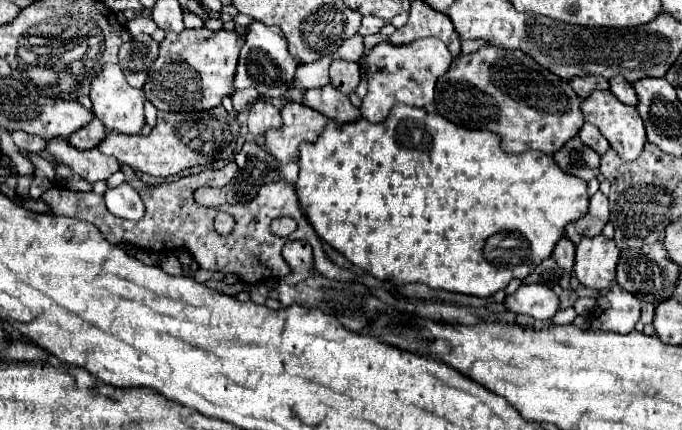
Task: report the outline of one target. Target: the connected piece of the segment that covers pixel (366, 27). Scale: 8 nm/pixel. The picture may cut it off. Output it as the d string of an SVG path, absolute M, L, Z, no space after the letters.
M367 15L363 17L363 23L359 27L359 35L371 35L371 33L379 33L381 29L385 27L385 21L379 19L379 17L373 17L373 15Z

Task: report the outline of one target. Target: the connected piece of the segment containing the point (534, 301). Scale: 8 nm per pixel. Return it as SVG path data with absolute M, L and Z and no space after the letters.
M521 285L515 295L505 297L505 305L513 313L525 313L537 321L549 321L559 311L559 297L545 285Z

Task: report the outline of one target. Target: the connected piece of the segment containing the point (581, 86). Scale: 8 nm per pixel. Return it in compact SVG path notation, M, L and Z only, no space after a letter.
M587 75L587 77L575 77L575 79L571 79L571 87L573 87L573 91L581 99L585 99L595 89L609 89L609 81L607 79L601 79L601 77Z

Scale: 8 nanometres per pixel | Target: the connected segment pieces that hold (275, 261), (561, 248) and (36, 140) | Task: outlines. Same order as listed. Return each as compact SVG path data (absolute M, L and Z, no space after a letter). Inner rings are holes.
M229 163L223 169L207 169L203 173L197 175L187 175L181 177L177 181L171 183L161 183L155 185L147 191L141 191L141 199L147 207L147 213L141 221L127 221L121 217L113 217L105 203L103 197L95 195L95 193L75 193L63 187L51 187L49 191L43 193L43 201L53 209L53 215L63 215L63 217L77 217L81 221L89 221L93 223L101 235L113 243L133 243L137 247L143 249L187 249L193 259L199 263L201 269L209 269L209 271L221 271L221 273L233 273L239 279L243 279L245 283L259 283L263 279L281 279L285 275L291 273L291 267L287 265L287 261L281 255L281 249L285 243L295 241L295 239L303 239L313 247L313 271L329 277L329 279L341 279L341 269L331 263L331 259L323 253L321 241L315 235L315 231L311 229L311 225L307 223L305 215L299 209L299 201L295 195L295 189L287 183L287 181L277 181L277 183L269 183L265 187L261 187L261 193L247 205L223 205L223 211L231 213L231 217L235 219L235 227L229 235L221 237L215 229L213 229L213 219L217 215L217 209L209 209L209 207L201 207L193 201L193 191L201 185L205 187L223 187L237 173L237 165ZM277 217L293 217L297 221L297 229L295 233L291 233L289 237L277 237L271 233L269 223Z
M563 237L557 245L555 245L555 251L553 251L553 259L557 261L557 265L565 271L573 271L573 263L575 263L575 245Z
M11 131L11 137L13 137L13 141L15 141L17 147L27 149L27 151L33 151L33 153L43 151L45 145L47 145L45 139L37 137L37 135L29 135L29 133L25 133L25 131Z

